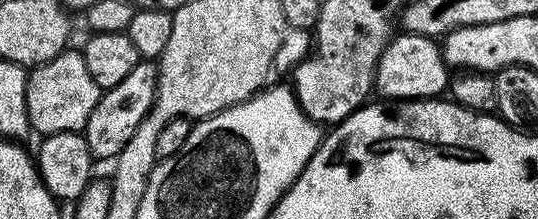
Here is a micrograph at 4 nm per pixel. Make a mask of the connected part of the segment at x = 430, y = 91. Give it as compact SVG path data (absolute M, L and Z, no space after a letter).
M399 33L381 53L375 70L375 91L384 100L434 99L442 96L449 87L449 68L443 60L440 44L424 35Z

